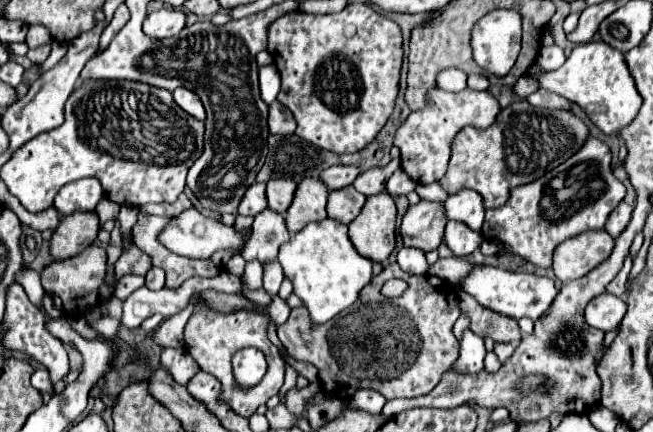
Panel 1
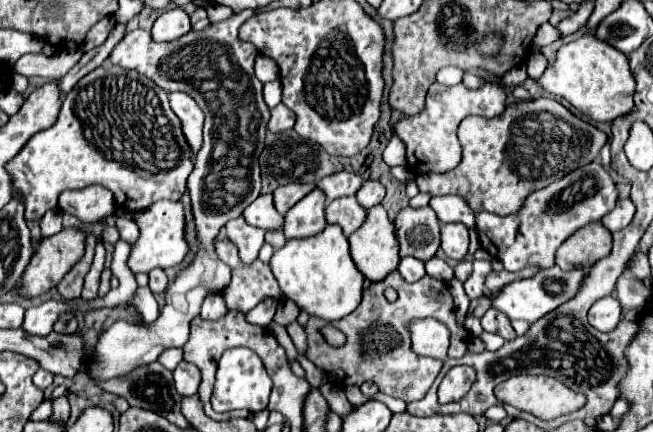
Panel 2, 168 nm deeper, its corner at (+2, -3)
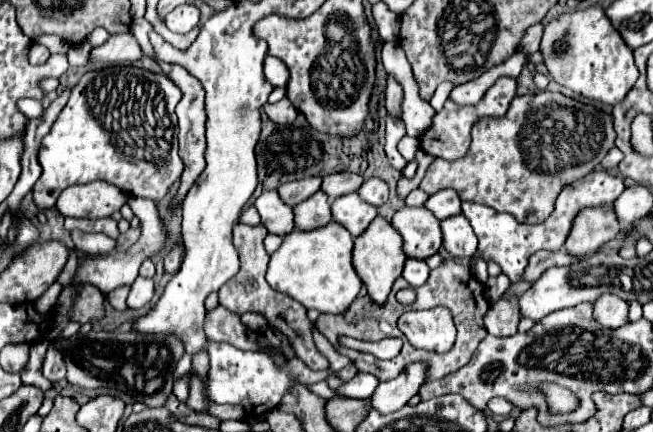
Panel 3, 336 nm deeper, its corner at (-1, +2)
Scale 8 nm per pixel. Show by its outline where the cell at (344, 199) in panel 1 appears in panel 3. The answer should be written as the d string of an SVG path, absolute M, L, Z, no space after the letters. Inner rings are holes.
M358 193L338 197L332 203L332 219L344 225L352 233L352 237L358 237L360 233L364 233L374 217L376 217L376 207L366 205L358 197Z

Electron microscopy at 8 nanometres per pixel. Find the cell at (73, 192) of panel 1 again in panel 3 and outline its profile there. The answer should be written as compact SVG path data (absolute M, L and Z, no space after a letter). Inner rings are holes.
M96 181L86 185L74 185L60 193L58 197L58 211L68 217L110 217L114 211L126 203L128 195L122 193L118 187Z

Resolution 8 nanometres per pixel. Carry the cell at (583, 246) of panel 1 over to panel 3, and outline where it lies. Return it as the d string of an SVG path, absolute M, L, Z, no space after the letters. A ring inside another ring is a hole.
M602 205L602 209L582 209L582 213L574 217L574 225L564 249L572 255L588 257L604 243L616 239L618 233L620 225L612 205Z

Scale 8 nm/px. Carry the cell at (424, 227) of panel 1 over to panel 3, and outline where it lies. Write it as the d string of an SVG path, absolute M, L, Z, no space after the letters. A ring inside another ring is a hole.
M402 207L392 225L402 235L402 249L410 259L428 259L442 247L440 221L426 207Z

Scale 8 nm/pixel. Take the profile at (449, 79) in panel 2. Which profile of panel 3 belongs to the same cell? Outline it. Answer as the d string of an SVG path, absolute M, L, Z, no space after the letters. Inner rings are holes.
M442 83L442 85L438 85L438 89L436 89L436 93L434 93L434 97L432 97L432 101L434 103L430 103L432 107L442 107L444 105L444 101L448 99L448 93L452 91L452 83Z

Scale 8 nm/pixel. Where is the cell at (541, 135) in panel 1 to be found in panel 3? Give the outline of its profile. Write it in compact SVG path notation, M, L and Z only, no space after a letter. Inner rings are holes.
M540 91L516 97L504 117L484 117L478 121L478 125L472 127L472 145L466 157L454 161L436 159L428 167L420 183L420 189L428 195L440 189L454 189L460 195L460 199L488 205L498 213L508 213L516 217L518 223L528 223L528 225L542 223L552 213L554 201L562 191L562 187L594 171L600 165L600 161L606 157L606 153L614 147L616 131L612 121L614 121L612 115L592 105L574 101L562 93Z

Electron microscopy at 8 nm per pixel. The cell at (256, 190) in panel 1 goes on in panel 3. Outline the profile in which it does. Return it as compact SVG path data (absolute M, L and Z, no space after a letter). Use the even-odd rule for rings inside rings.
M266 191L256 199L256 209L262 217L262 225L274 233L274 235L288 235L290 231L294 231L294 213L292 207L288 207L278 191Z

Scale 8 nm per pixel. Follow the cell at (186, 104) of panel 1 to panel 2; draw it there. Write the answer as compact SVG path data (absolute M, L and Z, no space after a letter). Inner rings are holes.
M171 92L169 102L171 102L171 110L183 122L183 134L187 136L187 142L193 154L197 154L197 150L201 148L201 130L203 130L203 118L205 118L203 110L191 96L183 92Z

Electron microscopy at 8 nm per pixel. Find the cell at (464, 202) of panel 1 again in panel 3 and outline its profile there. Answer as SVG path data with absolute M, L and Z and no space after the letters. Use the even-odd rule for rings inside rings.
M442 189L434 195L430 195L424 203L424 207L428 211L432 211L436 215L436 219L446 219L446 217L452 217L452 215L458 215L460 213L460 197L454 189Z

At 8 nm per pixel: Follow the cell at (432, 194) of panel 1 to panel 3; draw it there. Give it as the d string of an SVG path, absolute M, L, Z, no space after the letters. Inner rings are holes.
M414 189L414 191L408 193L404 203L406 203L406 207L422 207L426 199L428 199L428 195L422 189Z

